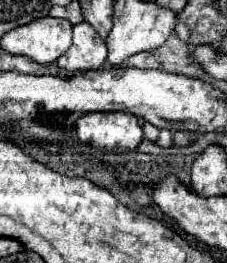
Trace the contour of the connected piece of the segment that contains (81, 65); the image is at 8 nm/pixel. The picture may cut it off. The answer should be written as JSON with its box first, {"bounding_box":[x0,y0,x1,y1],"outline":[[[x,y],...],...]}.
{"bounding_box":[56,23,106,73],"outline":[[[86,23],[74,25],[74,37],[70,49],[58,57],[56,65],[62,71],[76,73],[76,71],[88,71],[88,69],[100,69],[106,61],[106,45],[96,37],[96,31]]]}

